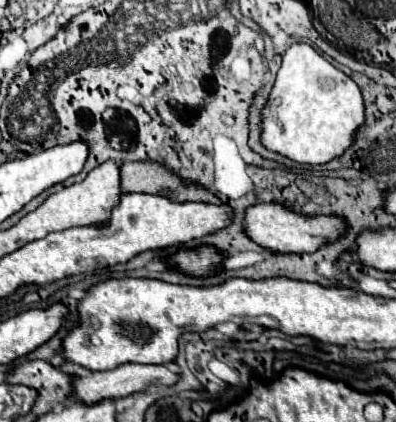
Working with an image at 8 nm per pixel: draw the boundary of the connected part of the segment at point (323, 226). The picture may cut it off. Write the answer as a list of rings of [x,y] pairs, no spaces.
[[[259,203],[245,209],[245,235],[255,241],[259,247],[269,249],[273,253],[313,253],[327,241],[335,241],[345,231],[345,221],[333,215],[319,217],[303,217],[285,209],[279,203]]]

